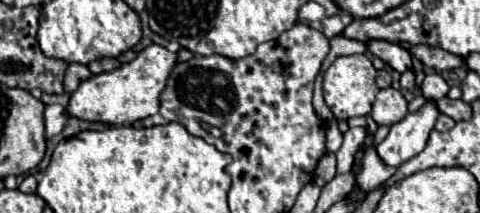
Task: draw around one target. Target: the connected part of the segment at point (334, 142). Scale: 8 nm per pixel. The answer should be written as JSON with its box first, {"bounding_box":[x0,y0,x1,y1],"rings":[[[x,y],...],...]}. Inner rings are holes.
{"bounding_box":[326,118,343,153],"rings":[[[337,118],[327,124],[326,152],[336,153],[343,142],[343,134],[337,128]]]}

